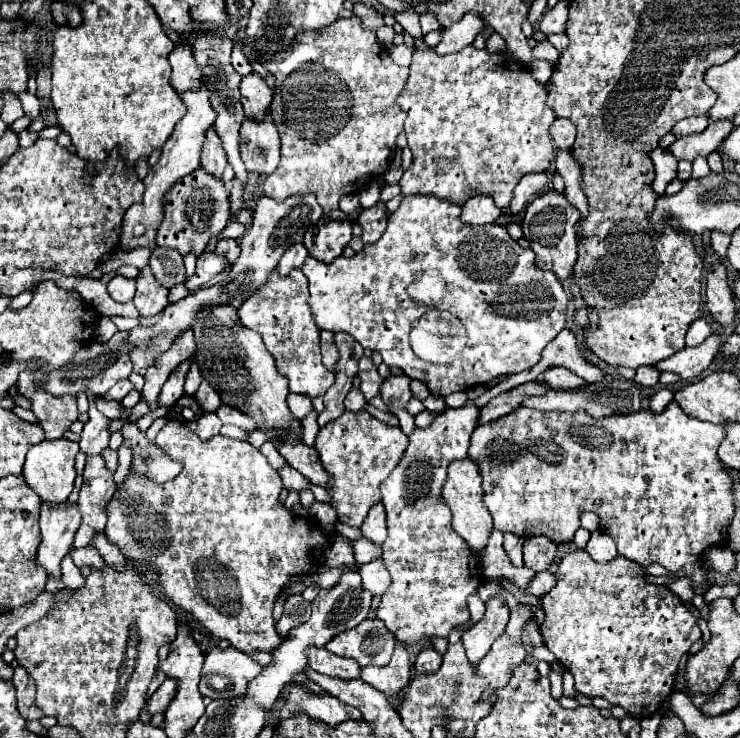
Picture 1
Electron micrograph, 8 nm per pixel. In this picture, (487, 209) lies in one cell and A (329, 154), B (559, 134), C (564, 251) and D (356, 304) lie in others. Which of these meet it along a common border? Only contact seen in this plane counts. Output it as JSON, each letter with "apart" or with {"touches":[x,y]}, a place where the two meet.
{"A":"apart","B":"apart","C":"apart","D":{"touches":[470,223]}}

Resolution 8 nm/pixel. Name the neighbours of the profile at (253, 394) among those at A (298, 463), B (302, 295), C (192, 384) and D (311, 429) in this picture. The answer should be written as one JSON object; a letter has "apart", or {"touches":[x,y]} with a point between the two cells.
{"A":{"touches":[289,442]},"B":{"touches":[266,349]},"C":{"touches":[199,368]},"D":{"touches":[299,429]}}

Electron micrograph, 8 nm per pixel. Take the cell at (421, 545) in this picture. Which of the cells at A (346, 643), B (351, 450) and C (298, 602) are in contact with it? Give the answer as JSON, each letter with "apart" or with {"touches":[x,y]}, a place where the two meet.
{"A":{"touches":[386,626]},"B":{"touches":[392,470]},"C":"apart"}

